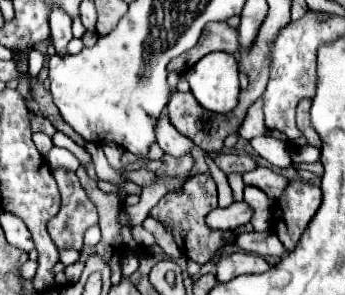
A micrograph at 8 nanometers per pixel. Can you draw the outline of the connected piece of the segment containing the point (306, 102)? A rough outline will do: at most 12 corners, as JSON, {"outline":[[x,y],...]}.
{"outline":[[311,99],[297,105],[297,125],[309,145],[319,149],[321,139],[311,125]]}

